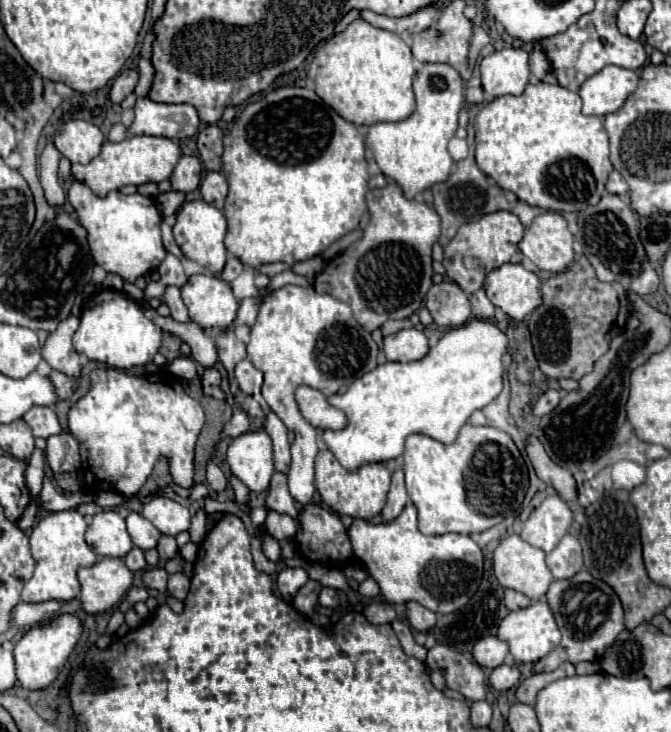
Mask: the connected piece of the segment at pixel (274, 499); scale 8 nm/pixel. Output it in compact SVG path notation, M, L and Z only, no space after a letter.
M273 474L271 478L271 486L269 486L269 494L267 494L267 500L265 500L265 506L269 510L275 510L275 512L283 512L283 514L289 514L297 526L299 526L299 510L295 506L295 500L291 498L289 494L289 488L287 488L287 476L285 474Z

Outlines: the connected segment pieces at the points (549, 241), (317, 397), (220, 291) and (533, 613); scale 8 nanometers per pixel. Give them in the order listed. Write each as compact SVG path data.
M543 212L525 230L519 250L539 270L563 272L573 262L573 234L559 212Z
M299 386L295 390L295 400L299 404L299 410L303 414L303 418L315 426L315 428L331 428L331 430L341 430L347 426L347 418L341 410L333 408L327 398L309 386Z
M213 274L191 276L181 288L181 296L189 318L201 328L221 330L237 318L239 300L233 296L227 282Z
M545 600L535 602L523 610L515 610L509 612L503 622L499 624L497 630L497 638L509 644L509 654L513 656L513 660L517 664L527 664L527 662L537 662L539 658L543 658L545 654L549 654L561 640L561 632L555 624L555 618L551 614L551 608Z

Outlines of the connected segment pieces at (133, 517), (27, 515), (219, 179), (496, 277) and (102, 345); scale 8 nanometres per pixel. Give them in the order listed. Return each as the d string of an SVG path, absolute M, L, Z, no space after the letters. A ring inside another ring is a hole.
M129 512L125 522L127 522L127 532L129 532L135 546L139 546L141 550L155 548L161 532L147 518L143 518L137 512Z
M33 498L33 502L31 502L31 504L27 506L27 510L23 512L23 516L21 516L21 520L17 522L17 526L19 526L21 530L31 528L33 522L35 522L35 512L37 512L37 504L35 504L35 498Z
M207 172L201 182L201 196L205 202L213 204L215 208L223 208L223 202L227 198L227 180L223 172Z
M503 264L489 272L485 290L489 300L513 320L525 320L543 302L539 276L521 264Z
M103 290L93 296L93 308L85 308L79 330L73 336L73 346L79 354L91 360L105 362L113 368L143 366L153 360L161 348L163 330L157 328L137 306L135 300L115 290Z

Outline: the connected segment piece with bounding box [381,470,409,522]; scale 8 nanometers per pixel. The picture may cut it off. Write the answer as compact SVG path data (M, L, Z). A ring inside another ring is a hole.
M397 470L397 472L393 472L393 478L391 478L391 490L389 490L387 506L385 506L383 512L381 512L383 522L395 520L395 518L401 514L401 510L405 508L407 502L409 502L409 496L407 496L407 492L405 492L403 470Z

